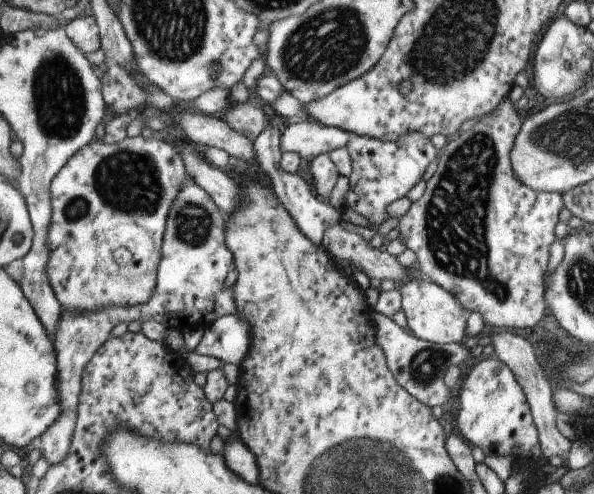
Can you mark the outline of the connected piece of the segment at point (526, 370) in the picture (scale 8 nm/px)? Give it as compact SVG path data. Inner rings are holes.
M511 332L493 333L490 336L490 342L493 345L496 358L509 368L525 396L536 429L542 456L560 455L563 459L566 459L570 450L570 442L563 438L555 427L556 410L551 401L551 386L547 382L546 372L537 364L531 345L524 338L511 334Z

